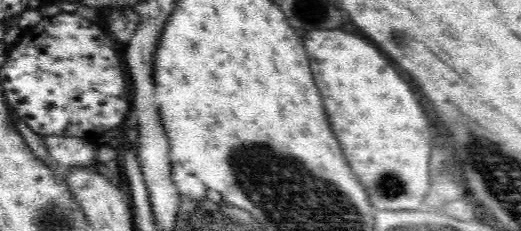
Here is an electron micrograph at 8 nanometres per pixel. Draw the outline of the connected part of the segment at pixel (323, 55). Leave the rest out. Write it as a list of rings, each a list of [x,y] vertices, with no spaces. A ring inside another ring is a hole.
[[[314,29],[304,37],[304,47],[312,63],[316,85],[320,87],[328,119],[350,167],[364,183],[372,205],[382,210],[419,210],[430,187],[428,163],[432,151],[432,133],[412,87],[396,73],[386,57],[366,39],[342,29]]]

